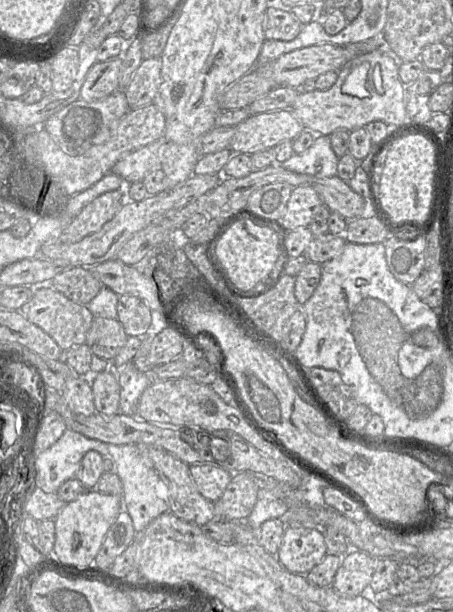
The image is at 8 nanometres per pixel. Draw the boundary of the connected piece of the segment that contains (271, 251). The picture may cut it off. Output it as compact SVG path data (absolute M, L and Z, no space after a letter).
M242 219L223 232L215 244L213 257L231 285L241 293L246 293L260 286L273 271L279 259L277 240L277 233L270 227Z

